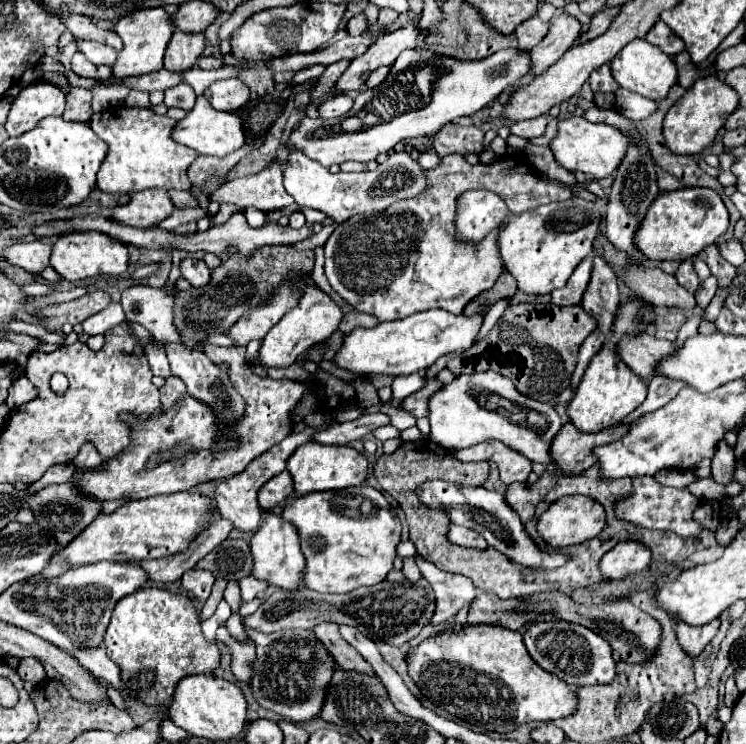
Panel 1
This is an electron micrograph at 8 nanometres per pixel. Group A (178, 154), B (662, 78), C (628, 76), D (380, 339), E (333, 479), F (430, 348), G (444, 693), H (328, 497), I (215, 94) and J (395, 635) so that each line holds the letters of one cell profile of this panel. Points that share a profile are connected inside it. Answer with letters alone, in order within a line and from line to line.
A
B C
D F
E
G
H
I
J

